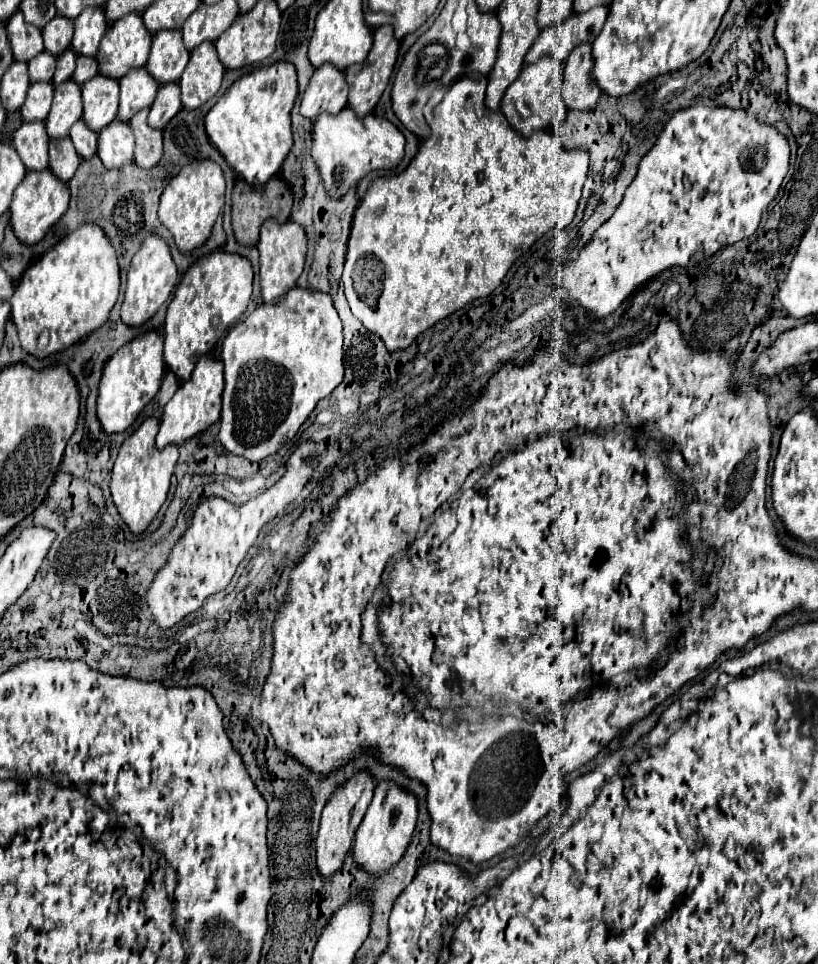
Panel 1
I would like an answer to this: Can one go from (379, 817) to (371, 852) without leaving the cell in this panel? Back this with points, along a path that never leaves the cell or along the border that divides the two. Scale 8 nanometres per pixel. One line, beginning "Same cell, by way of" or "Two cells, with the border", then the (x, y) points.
Same cell, by way of (376, 834)

